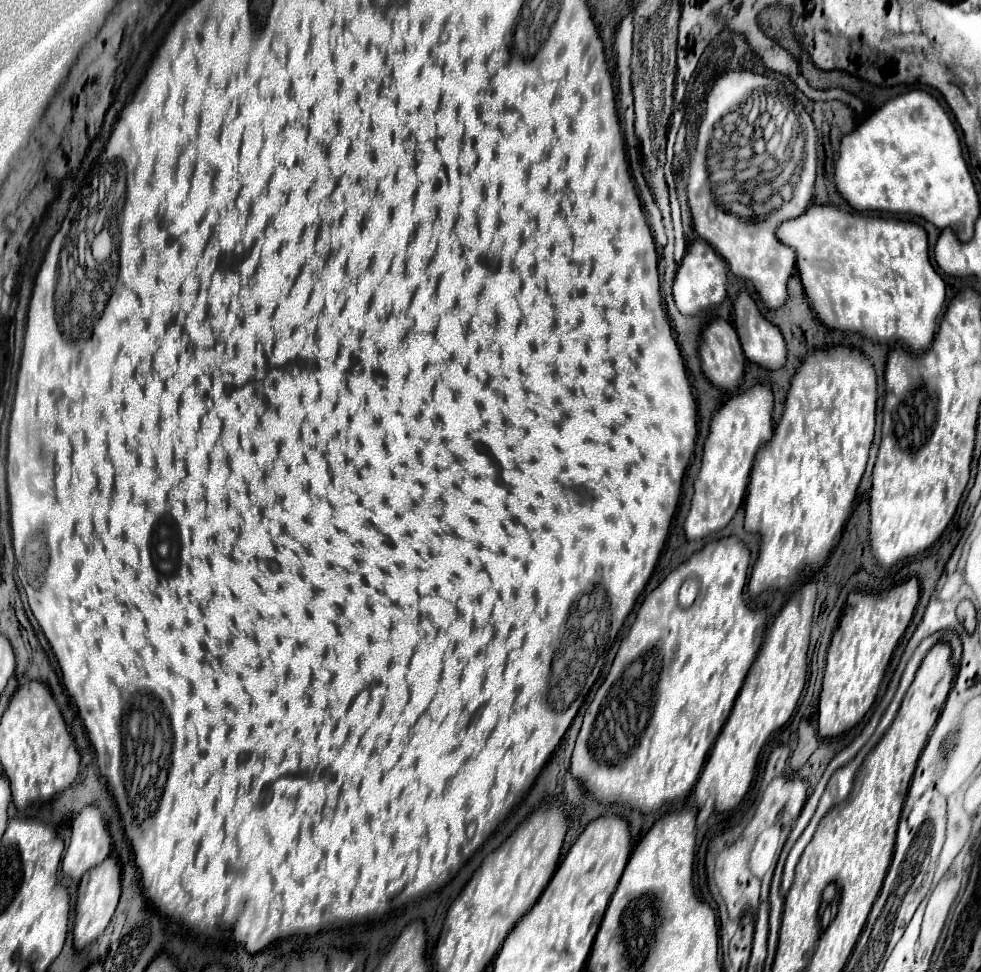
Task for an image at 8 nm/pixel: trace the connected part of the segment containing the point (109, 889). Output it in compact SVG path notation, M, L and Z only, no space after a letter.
M104 861L104 865L98 865L96 869L90 869L84 873L80 887L78 887L78 899L76 899L76 917L74 917L74 949L82 951L86 945L96 941L104 929L108 927L114 909L120 899L120 867L118 861Z

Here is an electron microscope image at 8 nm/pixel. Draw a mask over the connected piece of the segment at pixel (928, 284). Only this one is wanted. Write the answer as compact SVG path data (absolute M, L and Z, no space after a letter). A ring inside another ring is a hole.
M810 205L808 213L784 221L776 235L780 243L796 251L804 295L826 329L856 333L874 343L890 343L890 347L904 345L912 353L924 353L932 345L946 299L946 285L930 265L924 227L898 219L852 215L832 205Z

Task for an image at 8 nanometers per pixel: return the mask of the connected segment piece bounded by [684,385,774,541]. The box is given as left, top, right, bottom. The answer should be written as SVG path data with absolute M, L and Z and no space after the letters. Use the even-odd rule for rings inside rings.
M754 385L750 391L732 395L712 417L710 435L704 445L700 473L694 481L694 499L684 523L686 539L698 541L710 533L724 529L744 501L750 471L756 451L766 445L774 435L772 425L772 391L764 385Z

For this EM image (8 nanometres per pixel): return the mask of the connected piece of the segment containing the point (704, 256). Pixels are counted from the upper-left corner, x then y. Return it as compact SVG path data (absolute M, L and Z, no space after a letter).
M692 241L680 269L674 279L674 303L682 315L698 315L710 307L718 307L726 299L726 281L728 281L728 269L724 259L706 243L706 241Z

